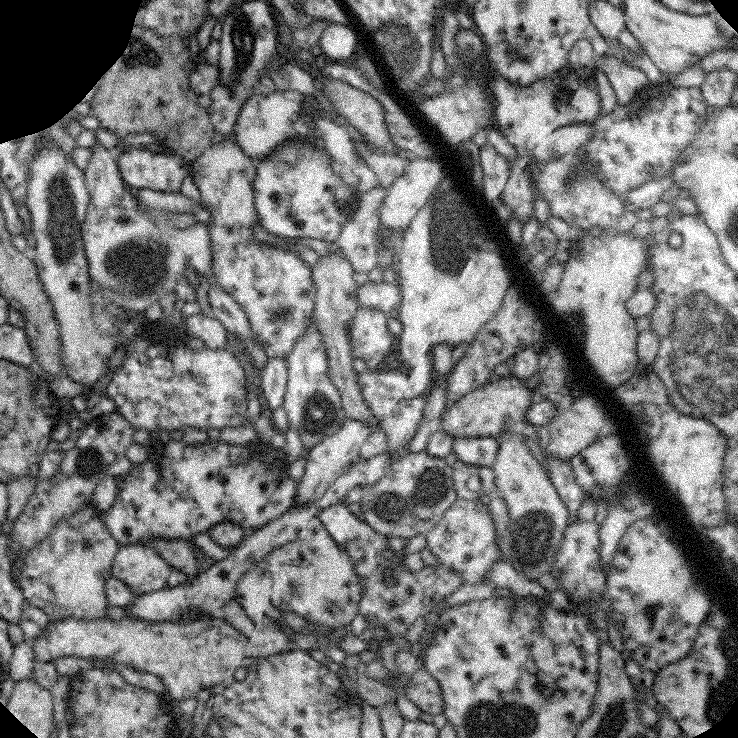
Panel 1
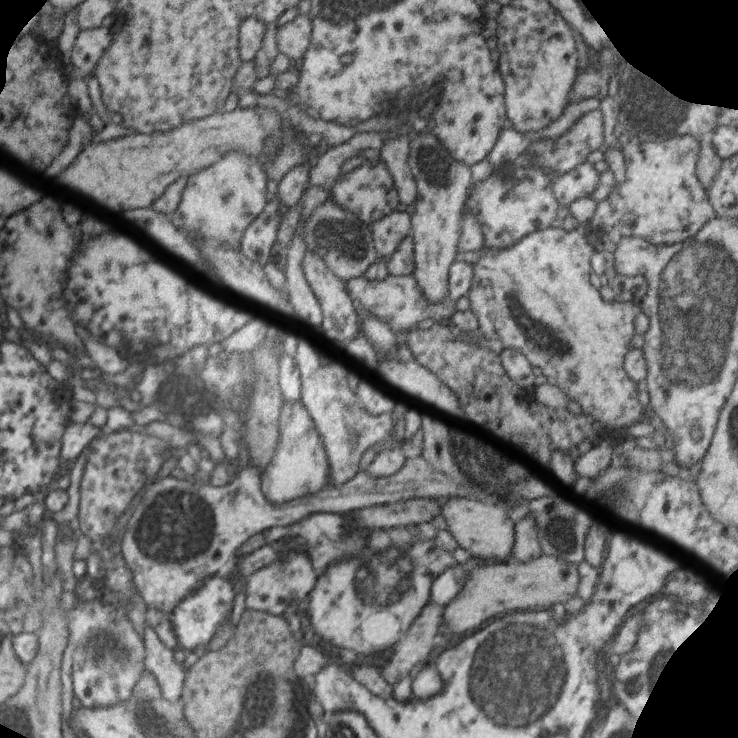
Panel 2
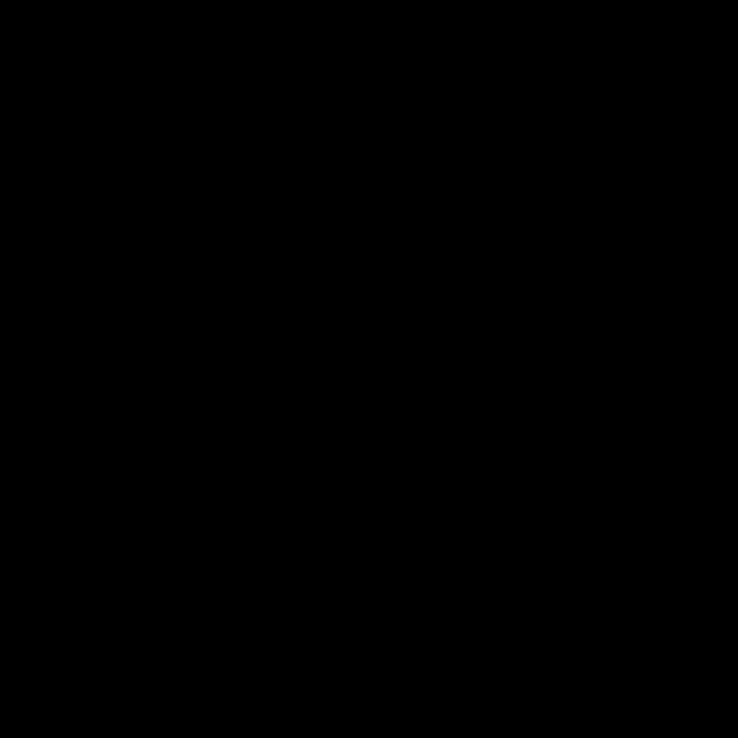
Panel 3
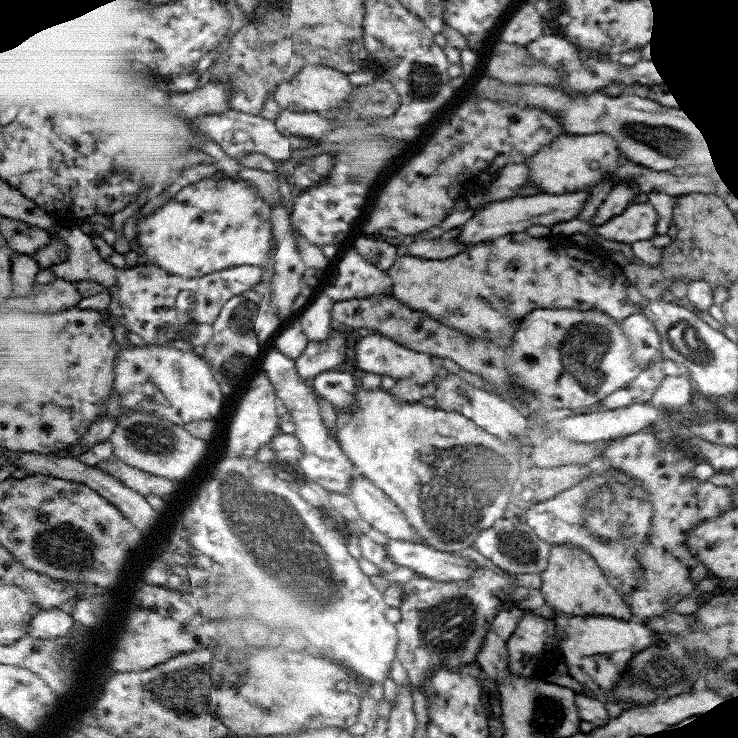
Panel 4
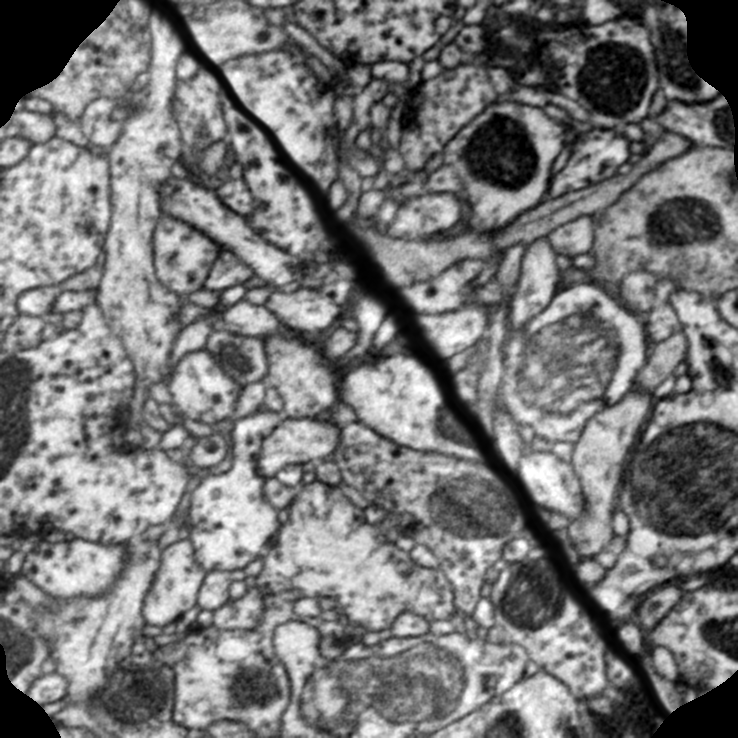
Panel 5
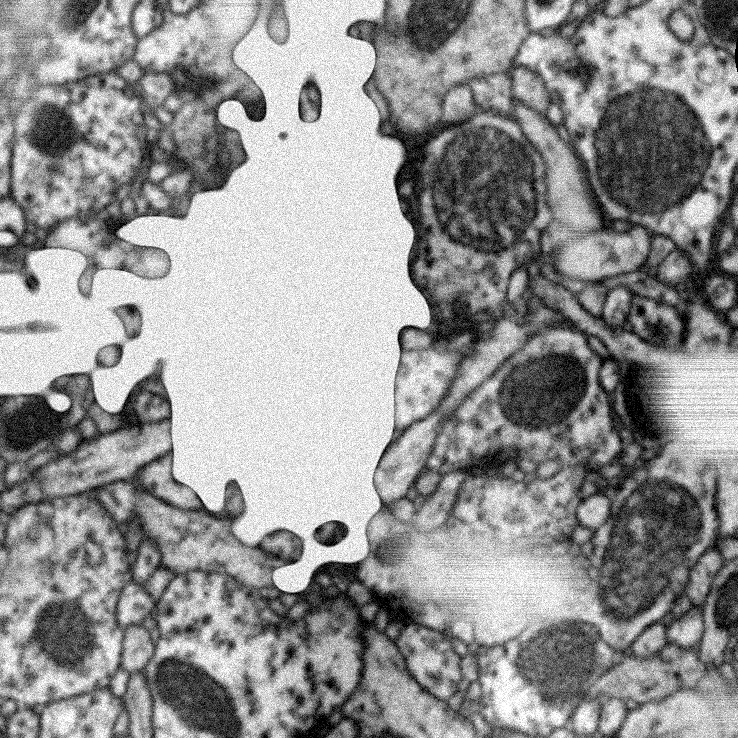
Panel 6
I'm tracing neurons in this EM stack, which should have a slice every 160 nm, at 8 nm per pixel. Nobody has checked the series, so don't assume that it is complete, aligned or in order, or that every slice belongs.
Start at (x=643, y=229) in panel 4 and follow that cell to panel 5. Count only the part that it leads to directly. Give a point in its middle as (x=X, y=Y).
(x=595, y=154)

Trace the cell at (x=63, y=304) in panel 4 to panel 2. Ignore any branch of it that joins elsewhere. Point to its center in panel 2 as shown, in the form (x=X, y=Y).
(x=295, y=39)

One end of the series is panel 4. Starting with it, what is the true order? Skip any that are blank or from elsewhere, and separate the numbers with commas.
4, 1, 2, 5, 6

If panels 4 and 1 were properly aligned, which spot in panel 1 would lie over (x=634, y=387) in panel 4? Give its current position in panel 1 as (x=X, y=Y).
(x=298, y=107)

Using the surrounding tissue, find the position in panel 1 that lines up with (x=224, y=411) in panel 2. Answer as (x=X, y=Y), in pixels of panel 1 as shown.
(x=206, y=362)

